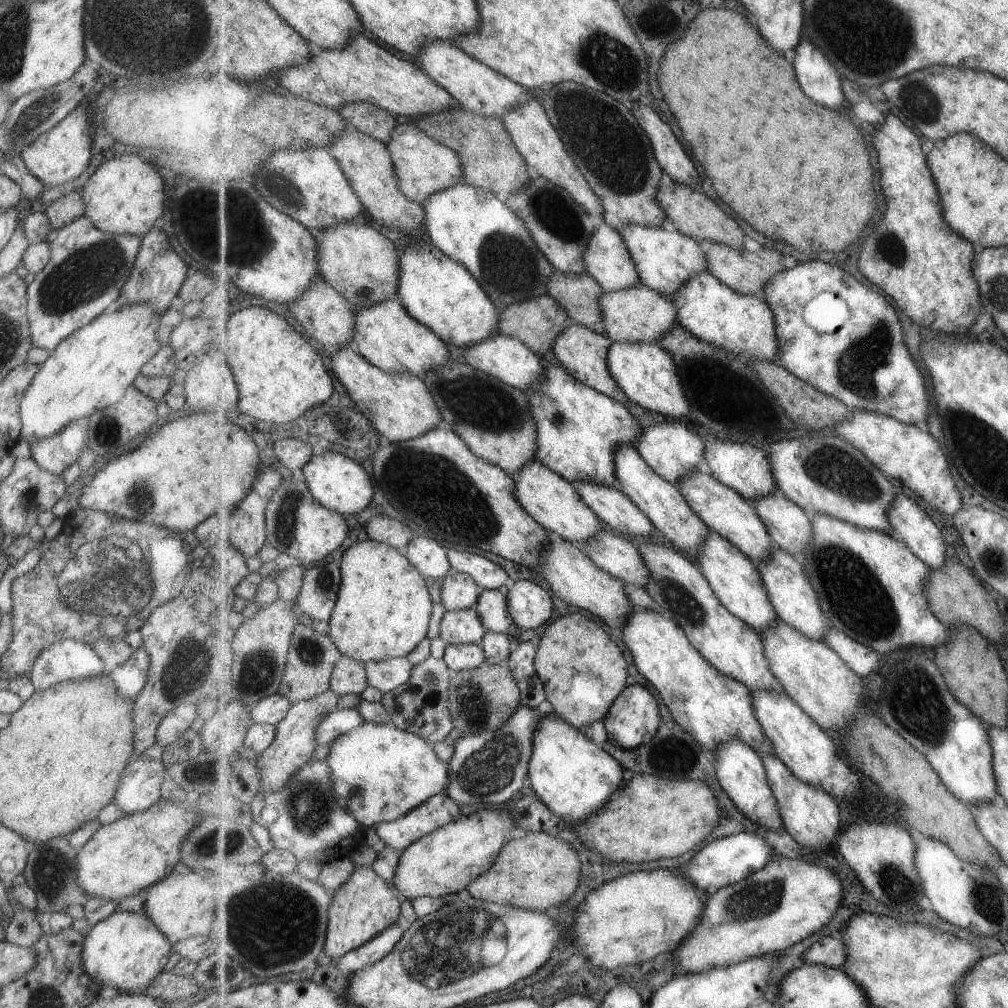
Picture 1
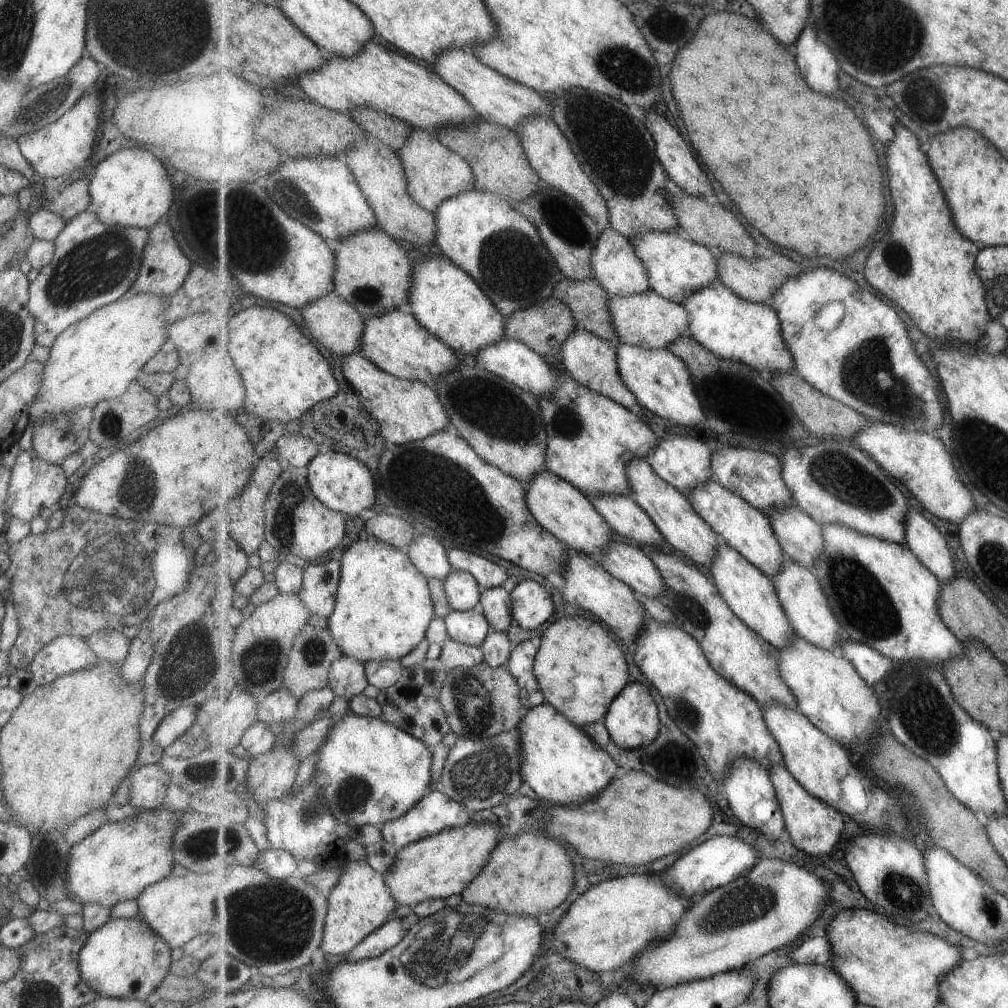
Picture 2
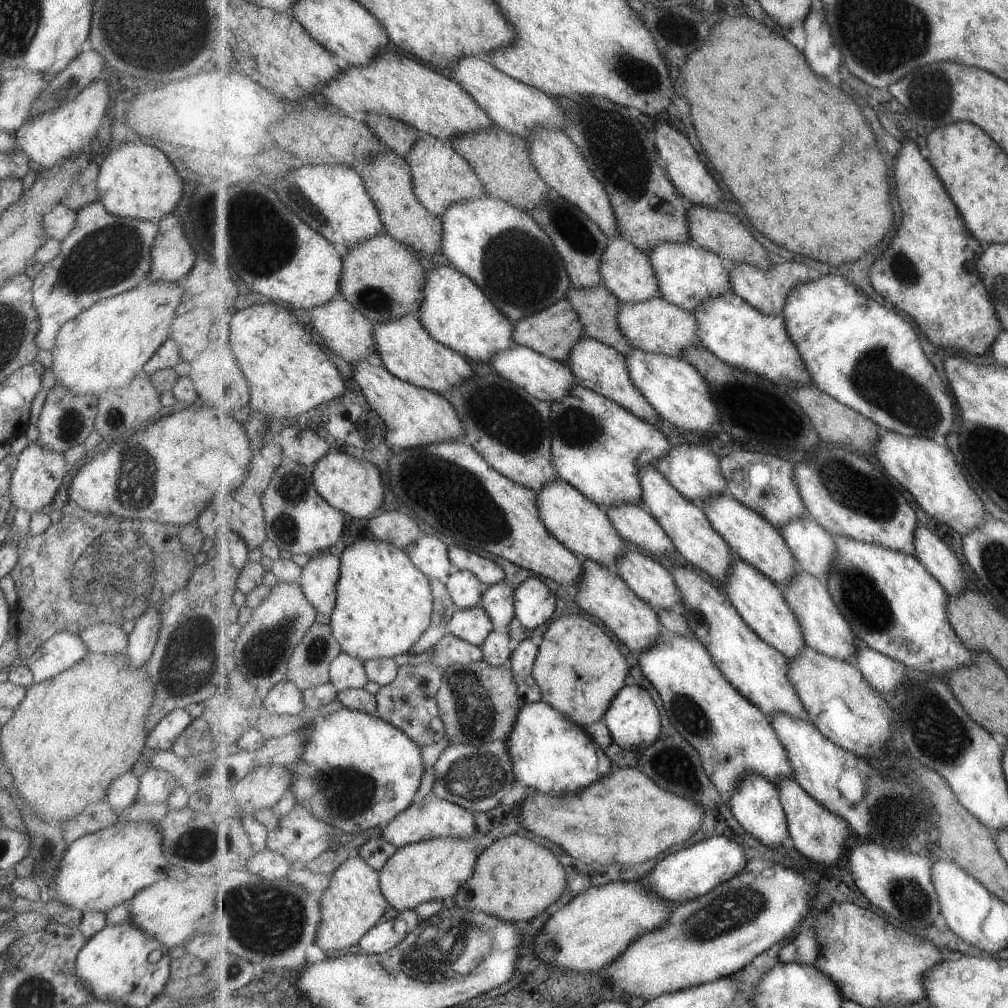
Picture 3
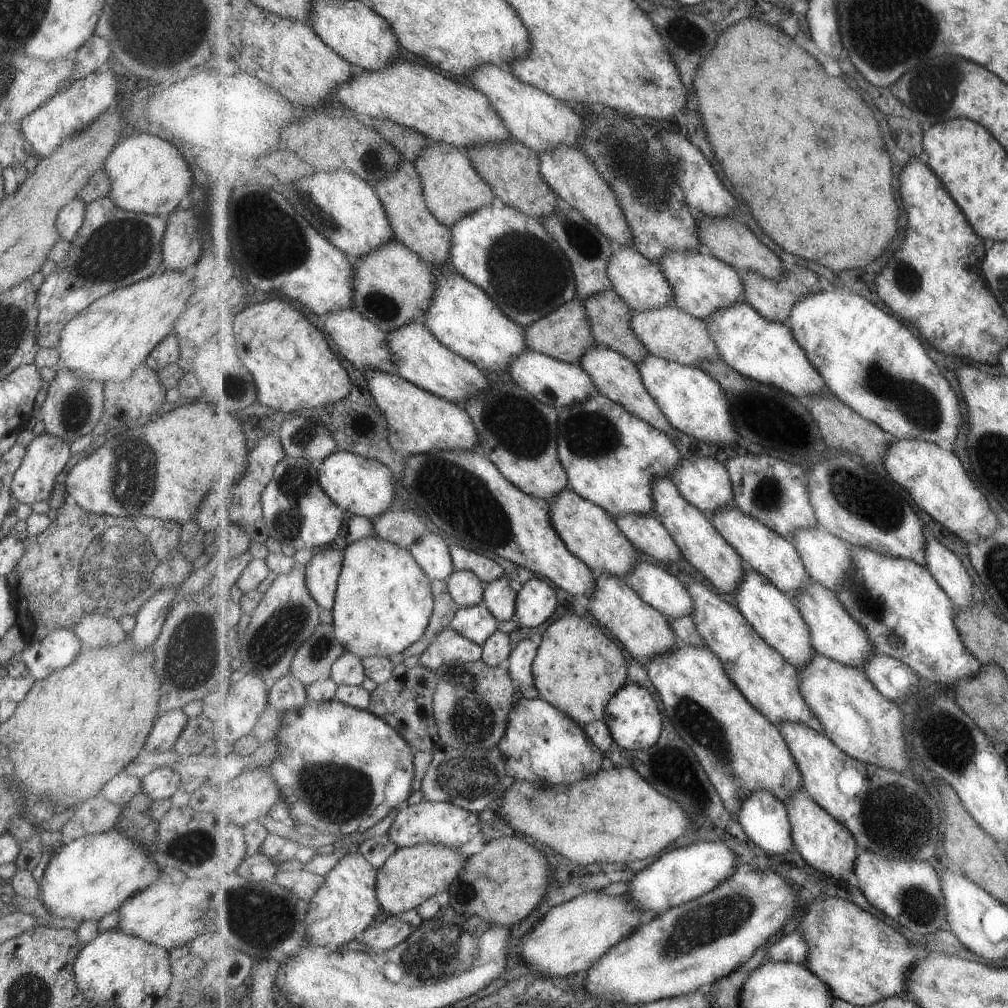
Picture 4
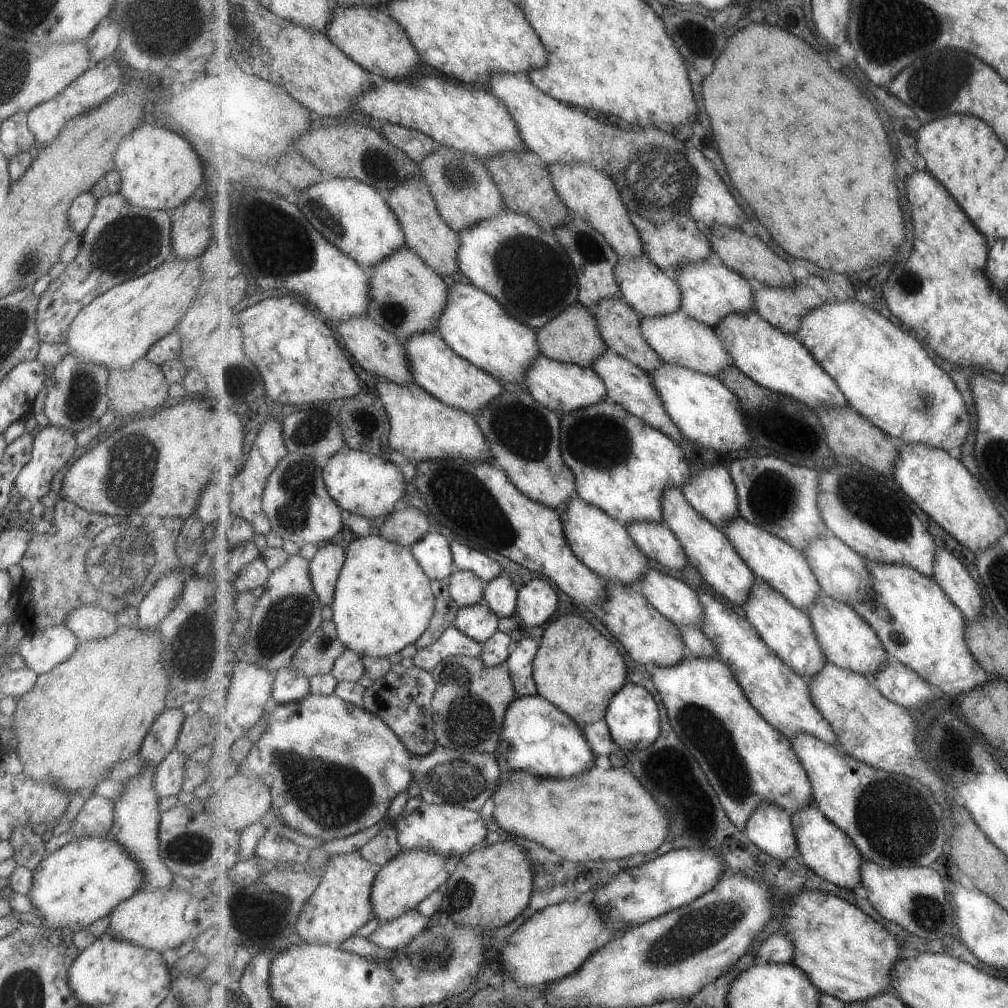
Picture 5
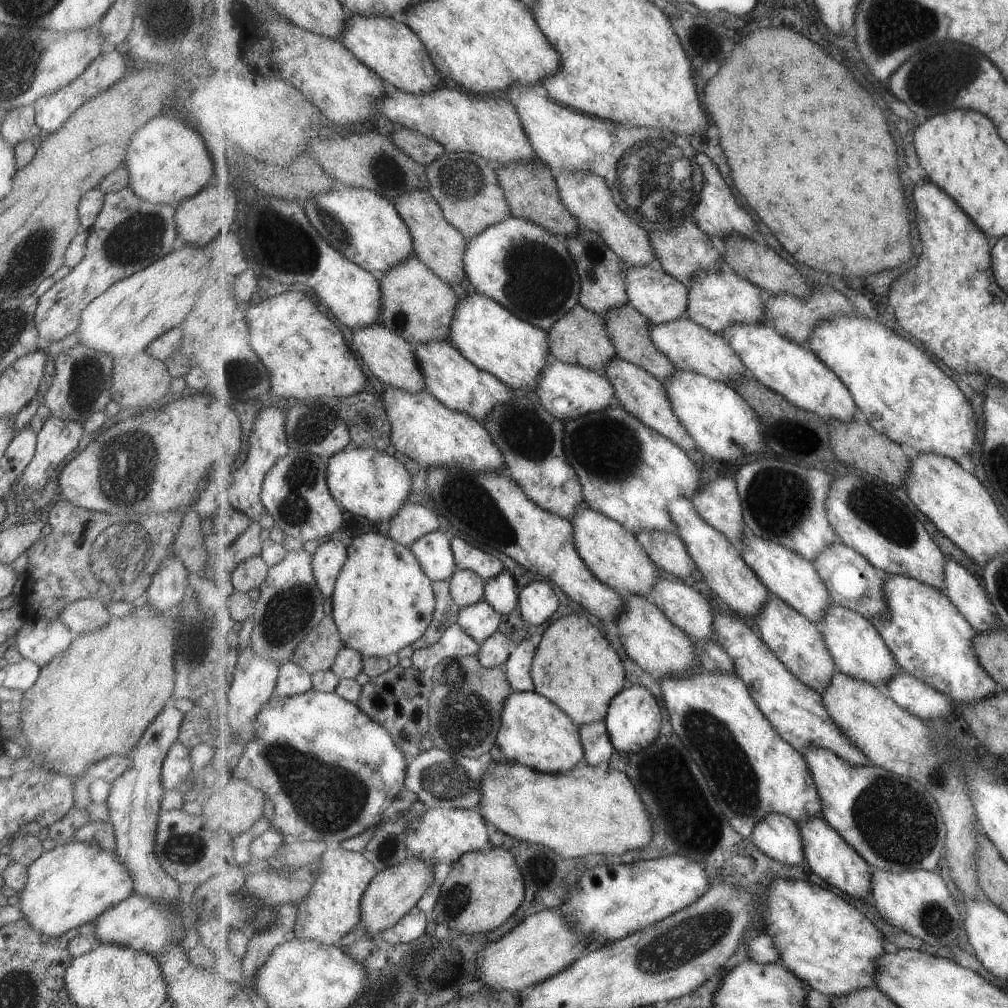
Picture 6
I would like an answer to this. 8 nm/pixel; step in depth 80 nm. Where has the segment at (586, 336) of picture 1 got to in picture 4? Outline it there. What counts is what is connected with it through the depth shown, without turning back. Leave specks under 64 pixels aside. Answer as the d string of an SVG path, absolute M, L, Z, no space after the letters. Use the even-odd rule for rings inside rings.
M595 344L592 350L581 359L580 364L593 377L599 394L622 404L630 413L641 417L655 428L661 429L667 434L673 430L672 422L668 419L668 416L665 416L660 404L649 392L638 366L632 360L629 360L629 357L623 356L620 352L605 345Z

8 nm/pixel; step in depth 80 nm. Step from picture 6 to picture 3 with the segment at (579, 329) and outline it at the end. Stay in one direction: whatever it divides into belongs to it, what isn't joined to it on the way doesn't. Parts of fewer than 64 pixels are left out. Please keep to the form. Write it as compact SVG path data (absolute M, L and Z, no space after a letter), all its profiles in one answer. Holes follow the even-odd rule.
M569 298L561 299L545 310L532 314L515 324L514 339L517 344L532 348L549 358L569 362L573 347L584 336L584 324Z

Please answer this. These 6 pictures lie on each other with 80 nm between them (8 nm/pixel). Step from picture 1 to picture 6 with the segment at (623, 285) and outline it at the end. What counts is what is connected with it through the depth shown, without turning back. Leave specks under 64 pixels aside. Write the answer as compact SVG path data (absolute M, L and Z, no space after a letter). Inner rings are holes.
M658 265L629 266L626 270L626 283L628 284L626 288L629 304L639 310L641 314L648 316L651 323L660 325L676 321L681 316L687 316L689 286L677 280L677 277L670 275Z

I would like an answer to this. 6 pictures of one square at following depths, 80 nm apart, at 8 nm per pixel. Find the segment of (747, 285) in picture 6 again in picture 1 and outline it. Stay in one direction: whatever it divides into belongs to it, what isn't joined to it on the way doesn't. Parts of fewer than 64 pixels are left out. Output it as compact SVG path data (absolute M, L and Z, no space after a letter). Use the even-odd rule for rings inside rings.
M630 224L620 229L636 262L641 284L673 298L676 292L694 276L709 270L704 244L681 231L669 232L663 227Z

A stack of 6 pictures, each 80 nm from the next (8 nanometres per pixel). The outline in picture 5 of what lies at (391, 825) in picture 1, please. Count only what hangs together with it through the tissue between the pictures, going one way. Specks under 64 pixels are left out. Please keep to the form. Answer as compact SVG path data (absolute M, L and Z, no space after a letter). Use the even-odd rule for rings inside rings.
M423 801L409 816L393 821L392 825L405 851L423 849L451 859L480 847L487 842L490 834L488 824L479 812L448 802L438 805Z

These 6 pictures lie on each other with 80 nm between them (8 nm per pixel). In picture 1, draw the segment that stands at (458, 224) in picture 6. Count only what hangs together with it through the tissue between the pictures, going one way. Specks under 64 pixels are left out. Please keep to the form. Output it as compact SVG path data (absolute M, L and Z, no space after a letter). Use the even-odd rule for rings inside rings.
M417 122L397 126L390 143L387 145L392 152L400 189L412 201L424 204L430 196L435 193L450 189L461 182L464 182L464 164L460 156L448 145L441 144L434 137L430 137Z

